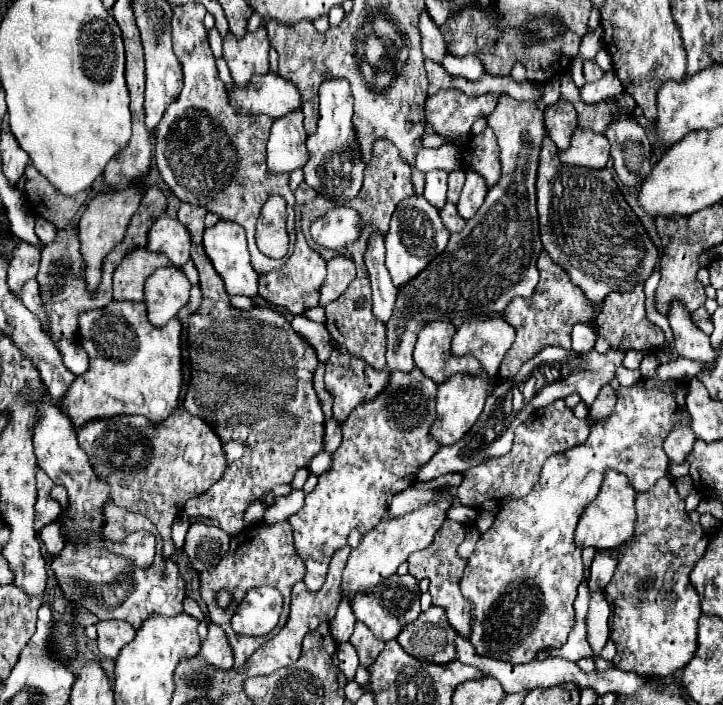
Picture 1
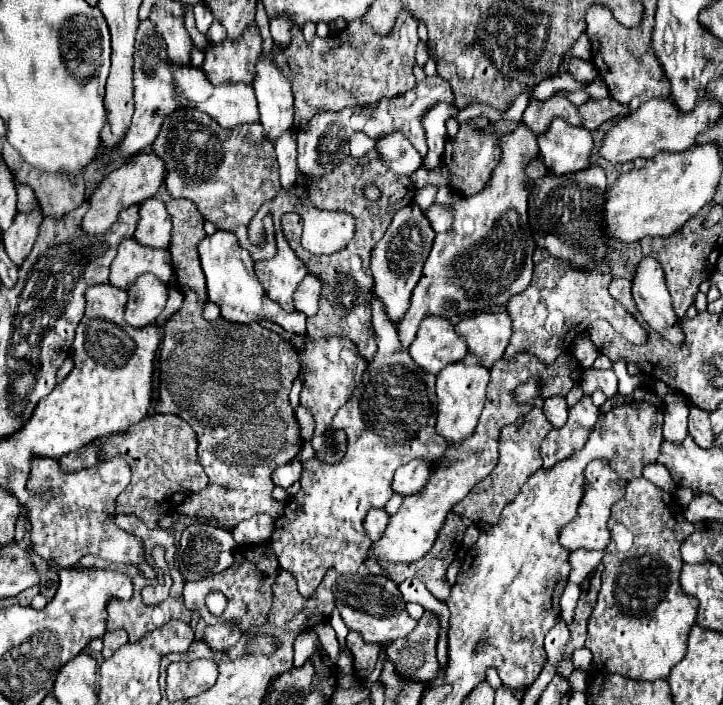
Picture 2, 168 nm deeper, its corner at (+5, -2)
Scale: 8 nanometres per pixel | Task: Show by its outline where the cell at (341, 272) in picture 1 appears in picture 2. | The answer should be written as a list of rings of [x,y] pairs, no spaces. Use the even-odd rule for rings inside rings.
[[[308,274],[302,282],[300,288],[296,290],[296,310],[304,312],[306,316],[314,316],[320,308],[320,290],[322,290],[322,280],[314,274]]]

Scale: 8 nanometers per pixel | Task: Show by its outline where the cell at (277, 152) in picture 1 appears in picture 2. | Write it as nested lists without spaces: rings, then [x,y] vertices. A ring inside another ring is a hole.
[[[268,56],[260,58],[260,64],[256,64],[256,80],[252,86],[256,90],[266,138],[276,144],[282,134],[294,130],[294,98],[290,84],[280,76],[278,66]]]

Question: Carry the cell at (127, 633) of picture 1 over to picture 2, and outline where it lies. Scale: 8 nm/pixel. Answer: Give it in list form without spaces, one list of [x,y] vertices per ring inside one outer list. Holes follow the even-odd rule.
[[[114,630],[114,632],[106,632],[102,640],[104,646],[124,646],[128,642],[128,634],[124,630]]]

